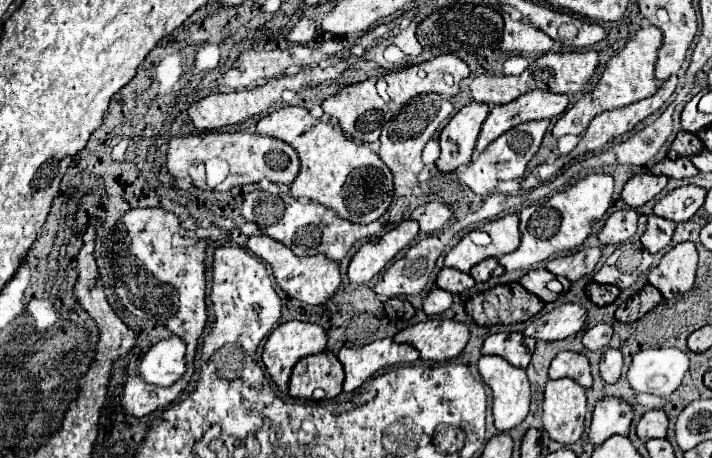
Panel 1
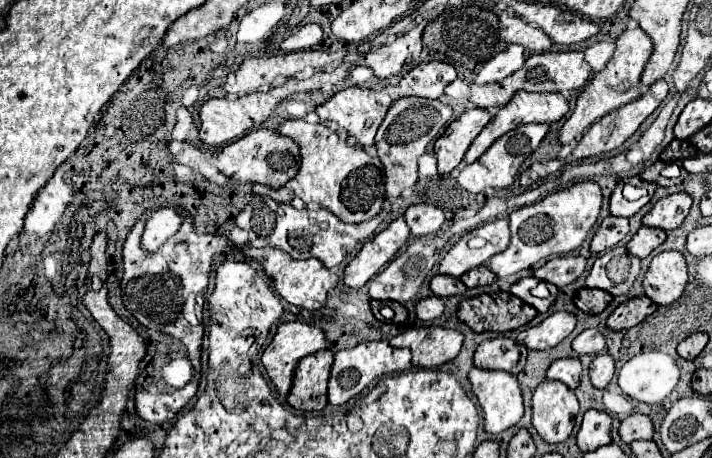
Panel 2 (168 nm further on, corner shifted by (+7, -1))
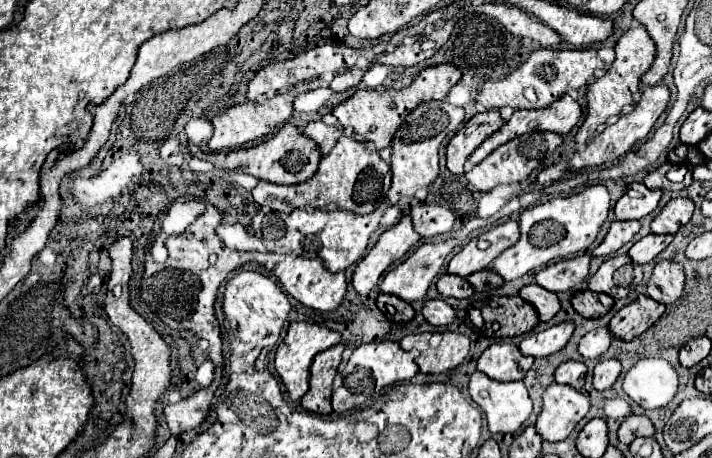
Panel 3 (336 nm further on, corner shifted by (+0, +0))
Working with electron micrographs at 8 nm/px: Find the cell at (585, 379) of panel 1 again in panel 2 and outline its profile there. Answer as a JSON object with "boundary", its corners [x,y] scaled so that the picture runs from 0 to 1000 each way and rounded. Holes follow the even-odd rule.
{"boundary":[[[782,784],[768,810],[768,828],[788,832],[802,849],[813,845],[816,832],[816,788],[813,784]]]}

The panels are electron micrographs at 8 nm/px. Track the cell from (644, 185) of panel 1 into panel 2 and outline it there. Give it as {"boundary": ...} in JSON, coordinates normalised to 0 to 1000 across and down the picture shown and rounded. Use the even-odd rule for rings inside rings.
{"boundary":[[[872,391],[872,395],[867,400],[861,426],[858,426],[858,452],[855,452],[855,456],[858,456],[858,469],[861,469],[861,474],[889,474],[903,448],[909,448],[909,443],[914,439],[914,430],[917,430],[917,421],[920,421],[920,413],[923,413],[920,400],[900,400],[900,404],[912,417],[909,430],[900,430],[897,439],[881,439],[881,434],[872,426],[872,413],[875,413],[878,400],[889,400],[889,395]]]}

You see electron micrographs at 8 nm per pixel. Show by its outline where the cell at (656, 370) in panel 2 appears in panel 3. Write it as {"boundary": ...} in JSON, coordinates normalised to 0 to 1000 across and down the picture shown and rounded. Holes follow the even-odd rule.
{"boundary":[[[902,782],[879,812],[876,856],[902,891],[930,891],[952,856],[952,817],[933,782]]]}

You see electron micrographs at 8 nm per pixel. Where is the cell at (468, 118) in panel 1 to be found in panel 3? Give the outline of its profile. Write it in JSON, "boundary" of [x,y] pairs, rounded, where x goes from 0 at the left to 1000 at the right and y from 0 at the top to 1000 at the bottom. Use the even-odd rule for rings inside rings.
{"boundary":[[[683,240],[677,249],[663,253],[629,310],[626,323],[629,371],[635,380],[652,380],[652,354],[657,349],[657,341],[705,271],[708,262],[699,240]]]}

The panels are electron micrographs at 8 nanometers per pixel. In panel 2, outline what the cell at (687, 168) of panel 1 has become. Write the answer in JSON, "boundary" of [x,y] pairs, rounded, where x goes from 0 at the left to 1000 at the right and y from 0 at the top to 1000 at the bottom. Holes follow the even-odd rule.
{"boundary":[[[909,365],[897,386],[900,386],[903,395],[923,400],[923,404],[931,404],[931,408],[942,408],[942,404],[956,400],[956,391],[934,391],[934,386],[928,386],[928,378],[926,378],[920,365]]]}

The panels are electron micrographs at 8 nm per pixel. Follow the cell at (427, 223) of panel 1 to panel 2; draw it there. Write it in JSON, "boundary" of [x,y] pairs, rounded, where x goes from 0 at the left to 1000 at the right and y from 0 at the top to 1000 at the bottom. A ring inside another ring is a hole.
{"boundary":[[[588,443],[588,448],[577,448],[569,461],[569,483],[577,500],[580,513],[603,513],[619,500],[625,469],[617,452],[603,448],[603,443]]]}

